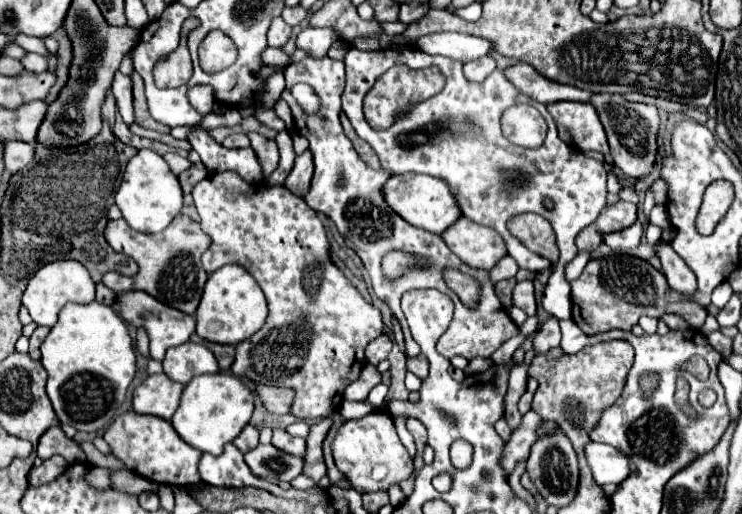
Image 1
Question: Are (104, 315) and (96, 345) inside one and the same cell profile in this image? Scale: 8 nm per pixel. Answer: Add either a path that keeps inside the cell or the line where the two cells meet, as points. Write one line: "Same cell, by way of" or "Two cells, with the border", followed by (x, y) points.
Same cell, by way of (96, 328)

